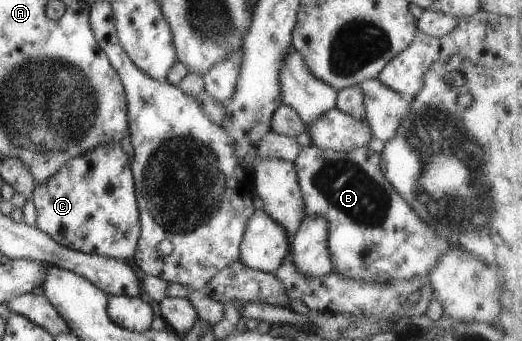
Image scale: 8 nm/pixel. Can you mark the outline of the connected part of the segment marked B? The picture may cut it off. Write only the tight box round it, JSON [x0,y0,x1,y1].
[292,146,459,284]

